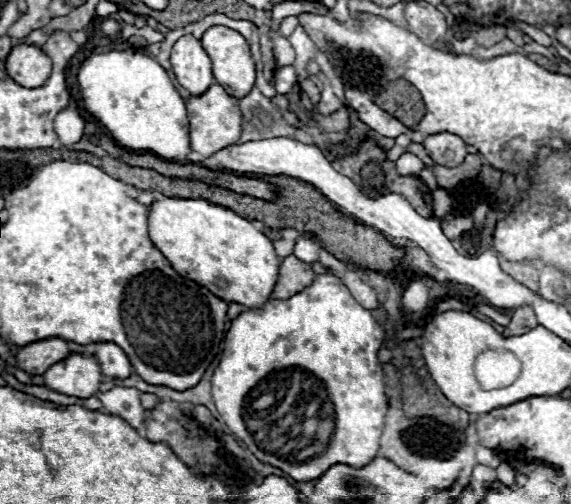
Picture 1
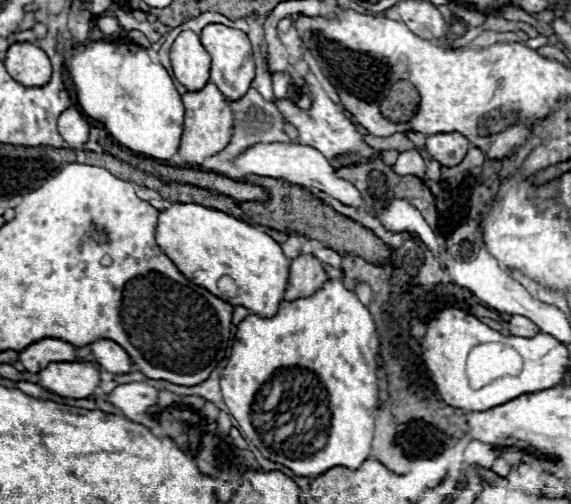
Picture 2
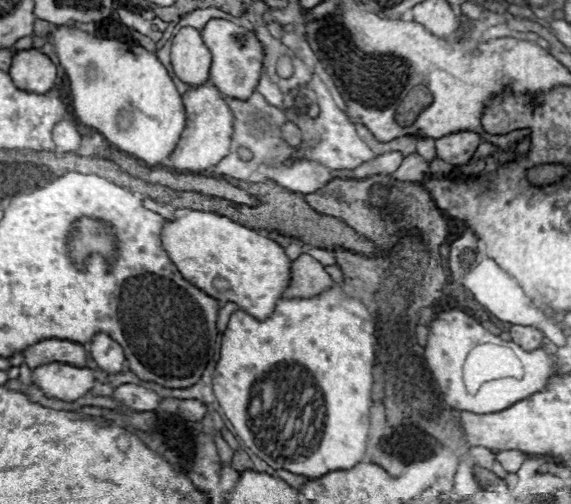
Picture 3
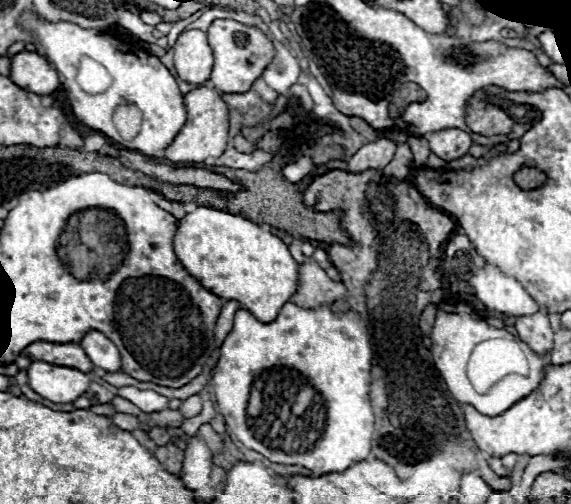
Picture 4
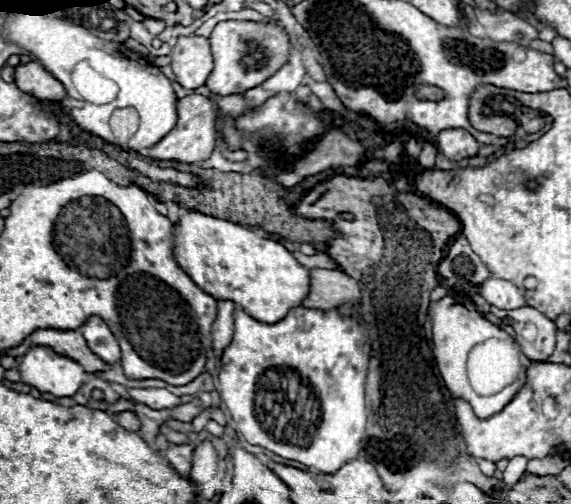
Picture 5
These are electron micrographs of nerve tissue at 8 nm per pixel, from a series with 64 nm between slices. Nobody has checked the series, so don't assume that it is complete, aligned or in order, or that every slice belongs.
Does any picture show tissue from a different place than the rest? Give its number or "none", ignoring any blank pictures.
none

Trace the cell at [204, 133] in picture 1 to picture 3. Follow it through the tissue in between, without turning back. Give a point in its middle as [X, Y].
[209, 121]

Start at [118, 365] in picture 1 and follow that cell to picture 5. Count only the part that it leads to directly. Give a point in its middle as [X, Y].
[104, 342]

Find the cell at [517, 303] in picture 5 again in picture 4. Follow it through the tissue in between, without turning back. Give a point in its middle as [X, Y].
[505, 295]

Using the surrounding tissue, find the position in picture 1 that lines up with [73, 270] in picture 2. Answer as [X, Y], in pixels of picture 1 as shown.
[71, 270]

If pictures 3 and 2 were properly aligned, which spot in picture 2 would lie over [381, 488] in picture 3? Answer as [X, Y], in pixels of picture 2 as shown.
[384, 488]

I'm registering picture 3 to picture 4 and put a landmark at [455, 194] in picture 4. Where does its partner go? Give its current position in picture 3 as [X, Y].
[462, 195]

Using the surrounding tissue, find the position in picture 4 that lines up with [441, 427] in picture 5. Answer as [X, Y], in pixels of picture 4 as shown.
[448, 424]

